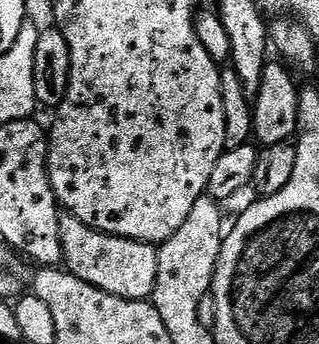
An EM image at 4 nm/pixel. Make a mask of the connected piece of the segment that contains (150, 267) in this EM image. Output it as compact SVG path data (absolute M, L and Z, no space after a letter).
M69 216L60 221L60 236L65 269L80 280L124 300L140 302L153 295L158 271L158 251L151 243L102 234Z

